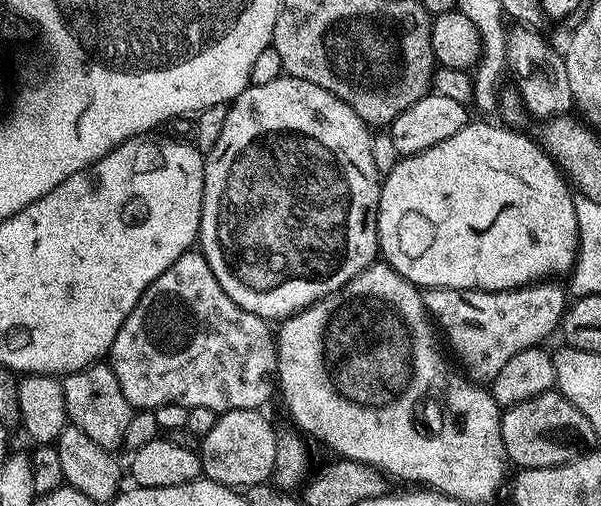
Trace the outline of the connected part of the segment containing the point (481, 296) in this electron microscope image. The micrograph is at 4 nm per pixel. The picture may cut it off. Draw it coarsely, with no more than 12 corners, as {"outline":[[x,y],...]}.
{"outline":[[424,291],[464,377],[499,368],[562,325],[567,294]]}

